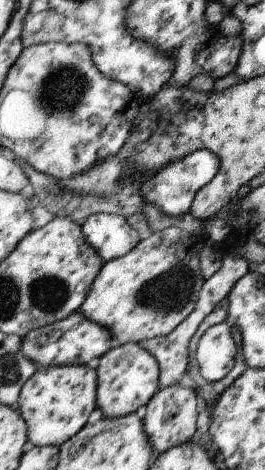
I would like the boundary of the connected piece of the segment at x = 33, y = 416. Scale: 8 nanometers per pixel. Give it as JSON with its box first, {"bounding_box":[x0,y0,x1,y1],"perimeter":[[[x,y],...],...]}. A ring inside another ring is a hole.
{"bounding_box":[20,364,98,447],"perimeter":[[[86,364],[63,365],[39,369],[39,372],[25,384],[20,396],[20,411],[28,422],[30,441],[37,447],[55,445],[62,447],[68,440],[78,435],[91,420],[91,412],[95,410],[95,388],[98,388],[98,374]]]}

